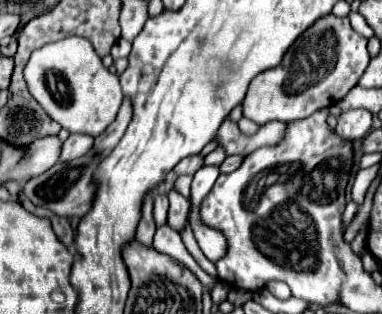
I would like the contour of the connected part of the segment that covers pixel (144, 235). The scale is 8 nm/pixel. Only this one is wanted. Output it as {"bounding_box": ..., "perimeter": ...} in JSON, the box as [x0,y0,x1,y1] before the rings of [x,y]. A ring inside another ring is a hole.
{"bounding_box":[135,193,157,245],"perimeter":[[[147,193],[143,201],[145,201],[143,207],[141,207],[143,215],[141,215],[141,221],[139,221],[139,225],[137,225],[135,239],[137,239],[139,243],[143,243],[143,245],[151,245],[151,243],[153,243],[155,229],[157,229],[157,225],[155,225],[155,221],[153,221],[153,199],[151,199],[151,193]]]}

